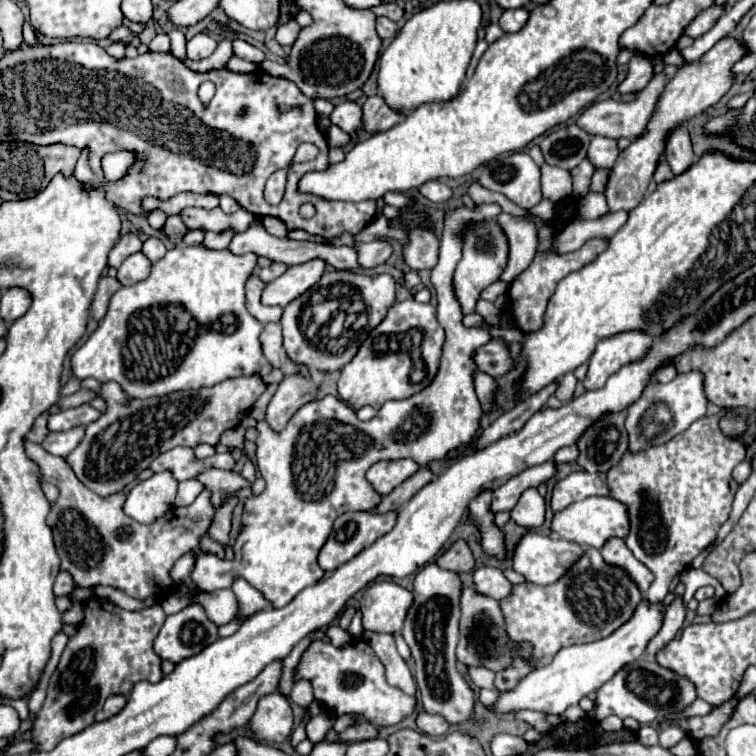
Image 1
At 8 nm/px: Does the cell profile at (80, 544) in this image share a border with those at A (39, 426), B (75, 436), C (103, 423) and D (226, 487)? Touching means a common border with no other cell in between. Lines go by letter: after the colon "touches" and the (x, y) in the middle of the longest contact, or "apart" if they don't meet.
A: touches (33, 442)
B: touches (51, 453)
C: touches (86, 485)
D: touches (209, 499)

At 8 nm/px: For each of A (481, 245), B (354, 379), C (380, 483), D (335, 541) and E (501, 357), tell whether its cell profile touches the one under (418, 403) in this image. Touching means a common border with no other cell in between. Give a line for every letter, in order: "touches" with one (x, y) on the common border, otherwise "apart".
A: touches (459, 260)
B: touches (435, 374)
C: touches (395, 459)
D: touches (331, 530)
E: touches (475, 354)

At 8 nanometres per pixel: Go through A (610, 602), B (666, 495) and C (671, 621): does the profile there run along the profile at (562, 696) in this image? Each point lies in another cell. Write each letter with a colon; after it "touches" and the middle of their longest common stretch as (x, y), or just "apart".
A: touches (596, 639)
B: touches (652, 600)
C: touches (657, 632)

